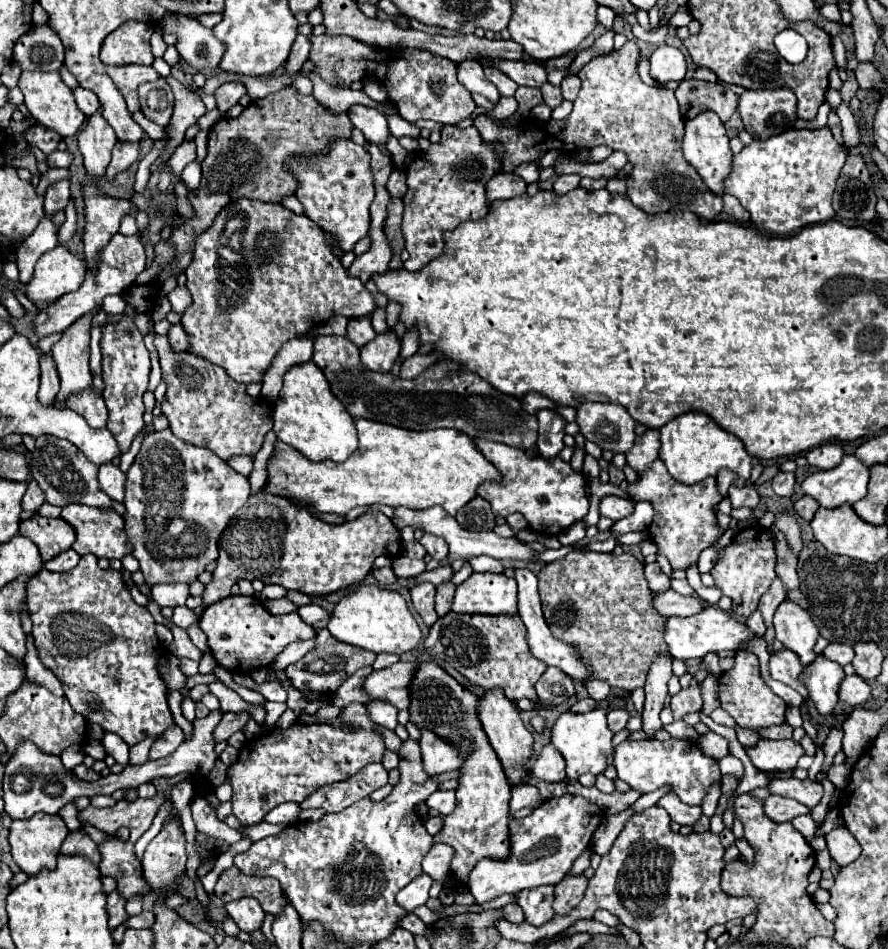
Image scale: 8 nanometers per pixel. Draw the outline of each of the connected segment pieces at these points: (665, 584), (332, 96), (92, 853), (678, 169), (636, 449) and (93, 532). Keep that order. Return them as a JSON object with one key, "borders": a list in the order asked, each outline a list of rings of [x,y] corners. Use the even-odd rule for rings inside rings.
{"borders":[[[[648,563],[644,567],[644,573],[646,573],[646,579],[650,583],[652,593],[664,593],[664,591],[670,589],[670,577],[662,573],[662,569],[660,569],[658,563]]],[[[308,73],[312,85],[314,85],[314,97],[328,109],[332,111],[346,111],[354,104],[361,104],[378,109],[386,115],[388,106],[373,101],[364,91],[350,91],[350,89],[336,89],[328,81],[324,81],[318,73]]],[[[80,827],[78,831],[70,831],[68,837],[62,843],[60,849],[64,855],[86,855],[90,857],[94,863],[100,863],[100,853],[98,853],[98,845],[86,835],[86,831]]],[[[630,39],[622,49],[614,51],[612,55],[600,55],[588,61],[578,73],[582,79],[582,87],[574,101],[572,113],[562,121],[550,119],[546,125],[534,121],[530,137],[526,133],[524,121],[502,127],[490,117],[478,115],[474,119],[474,127],[480,131],[486,143],[502,145],[502,173],[514,171],[520,163],[536,161],[550,149],[562,153],[576,153],[576,149],[606,145],[612,151],[624,151],[628,161],[632,163],[630,177],[626,179],[626,195],[636,207],[646,213],[692,211],[700,219],[714,221],[722,213],[722,197],[714,195],[704,185],[698,171],[682,155],[684,117],[680,115],[674,91],[642,83],[636,71],[636,57],[638,45]],[[550,139],[558,139],[560,147],[550,147]]],[[[648,429],[642,437],[636,437],[634,447],[626,453],[626,461],[634,471],[644,471],[656,457],[660,449],[660,431]]],[[[66,505],[62,509],[62,519],[66,519],[76,531],[76,541],[72,549],[78,551],[80,555],[92,553],[104,559],[122,559],[130,555],[130,545],[126,541],[126,531],[124,531],[124,519],[116,511],[100,511],[86,505]]]]}

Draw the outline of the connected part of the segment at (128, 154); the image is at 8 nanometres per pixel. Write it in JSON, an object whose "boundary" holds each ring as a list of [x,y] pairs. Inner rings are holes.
{"boundary":[[[118,141],[112,149],[112,161],[108,165],[106,177],[112,179],[116,173],[126,171],[138,159],[138,155],[140,155],[140,145],[130,145],[130,143]]]}

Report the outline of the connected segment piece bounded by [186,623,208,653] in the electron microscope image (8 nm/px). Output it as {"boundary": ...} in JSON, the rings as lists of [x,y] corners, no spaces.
{"boundary":[[[192,623],[192,627],[186,629],[188,635],[190,635],[190,641],[204,653],[208,653],[208,645],[206,645],[206,635],[202,633],[202,629],[198,627],[198,623]]]}

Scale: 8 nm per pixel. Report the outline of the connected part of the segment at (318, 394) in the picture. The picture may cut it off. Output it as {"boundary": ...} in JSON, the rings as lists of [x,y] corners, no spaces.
{"boundary":[[[312,361],[286,371],[284,387],[274,407],[274,433],[280,441],[292,445],[312,461],[346,461],[358,447],[352,415],[348,415],[342,403],[332,395],[324,373]]]}

